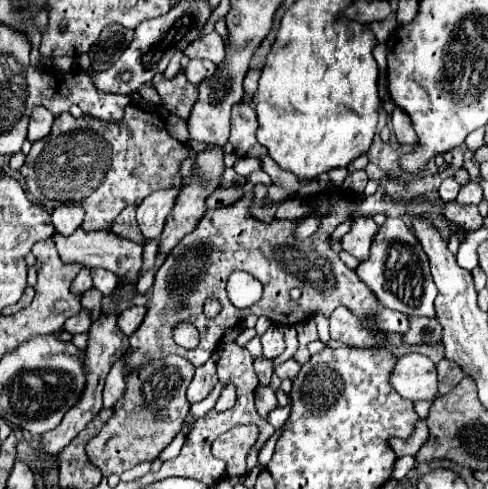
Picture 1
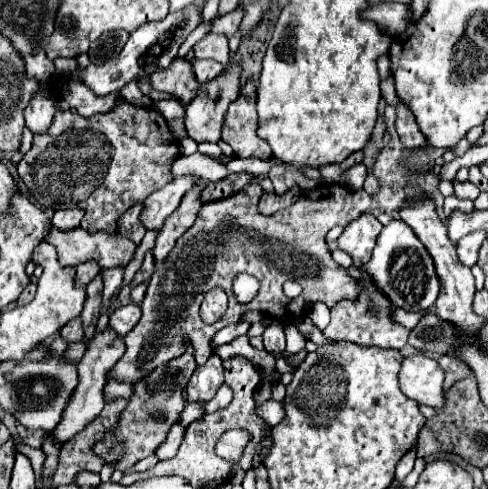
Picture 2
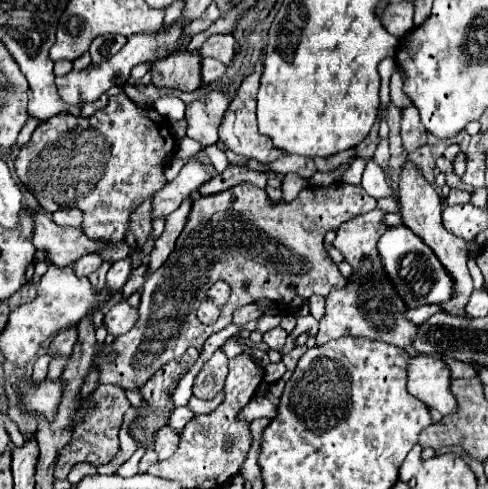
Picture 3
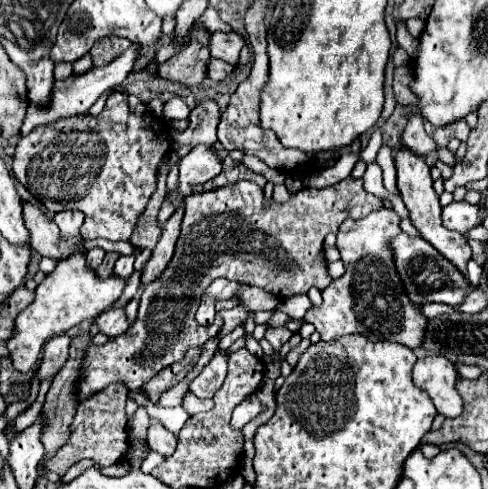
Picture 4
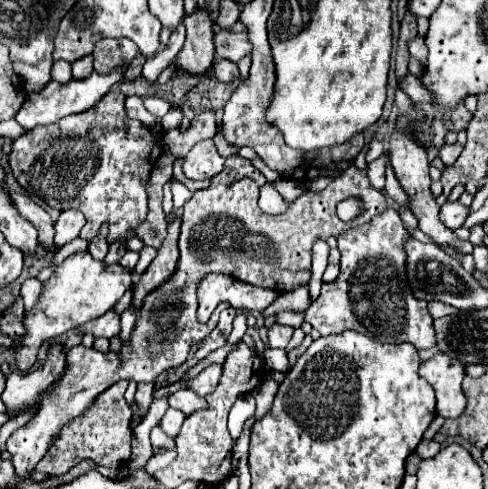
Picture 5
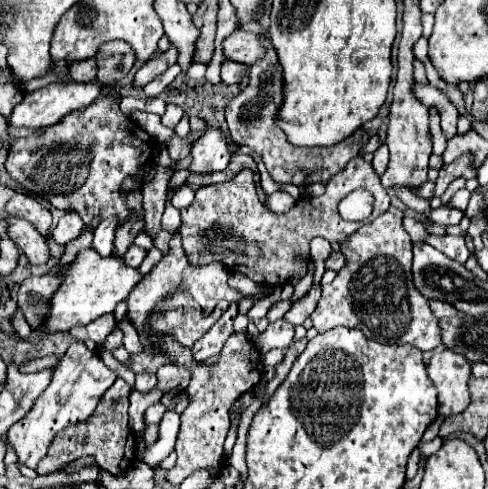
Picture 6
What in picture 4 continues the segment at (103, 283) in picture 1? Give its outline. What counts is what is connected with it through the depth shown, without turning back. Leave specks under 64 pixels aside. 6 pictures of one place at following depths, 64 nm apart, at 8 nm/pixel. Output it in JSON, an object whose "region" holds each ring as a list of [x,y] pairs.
{"region":[[[120,256],[114,270],[112,270],[114,276],[122,276],[124,280],[130,278],[132,272],[134,272],[134,256]]]}

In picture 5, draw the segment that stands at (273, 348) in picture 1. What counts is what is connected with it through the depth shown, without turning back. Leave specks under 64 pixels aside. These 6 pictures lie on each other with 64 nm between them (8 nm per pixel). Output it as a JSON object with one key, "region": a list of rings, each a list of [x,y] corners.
{"region":[[[274,324],[274,326],[268,330],[270,348],[286,348],[286,344],[288,344],[290,338],[292,338],[292,332],[294,332],[294,328],[290,328],[290,326]]]}

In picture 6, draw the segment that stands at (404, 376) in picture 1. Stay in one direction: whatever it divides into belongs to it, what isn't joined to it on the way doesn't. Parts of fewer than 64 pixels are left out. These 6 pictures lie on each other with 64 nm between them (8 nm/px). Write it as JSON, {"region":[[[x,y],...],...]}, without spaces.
{"region":[[[452,350],[434,352],[434,356],[426,364],[426,372],[438,390],[440,416],[454,416],[468,408],[470,370],[472,370],[470,362],[464,356],[454,354]]]}

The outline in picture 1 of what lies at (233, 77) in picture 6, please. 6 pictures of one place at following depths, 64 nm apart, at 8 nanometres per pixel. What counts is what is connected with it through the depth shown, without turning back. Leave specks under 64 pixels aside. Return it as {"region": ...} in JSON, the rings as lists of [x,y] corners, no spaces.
{"region":[[[190,60],[188,66],[184,68],[184,74],[186,74],[188,82],[200,84],[204,78],[212,76],[214,70],[216,70],[214,62],[208,62],[208,60]]]}

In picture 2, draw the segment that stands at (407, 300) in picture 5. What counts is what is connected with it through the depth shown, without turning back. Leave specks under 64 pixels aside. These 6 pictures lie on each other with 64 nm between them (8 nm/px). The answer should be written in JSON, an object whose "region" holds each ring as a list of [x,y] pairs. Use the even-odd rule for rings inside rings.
{"region":[[[362,214],[344,228],[342,236],[338,238],[338,248],[342,248],[346,254],[352,256],[354,266],[362,266],[370,260],[380,230],[382,224],[376,220],[376,216]],[[364,276],[360,280],[362,292],[358,300],[342,300],[340,304],[336,304],[332,308],[332,322],[328,324],[328,328],[324,330],[324,336],[328,340],[346,340],[346,342],[356,342],[360,346],[378,346],[378,348],[394,348],[394,350],[402,350],[408,342],[410,330],[406,330],[400,324],[392,322],[392,310],[394,306],[390,304],[390,300],[378,292],[374,288],[374,284]]]}

